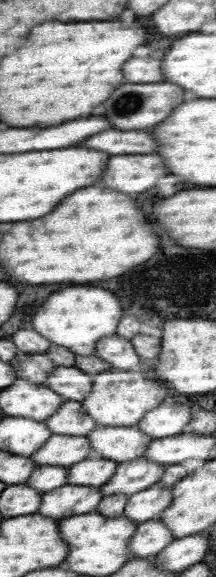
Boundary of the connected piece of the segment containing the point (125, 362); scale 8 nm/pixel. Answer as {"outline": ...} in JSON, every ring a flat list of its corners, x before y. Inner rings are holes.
{"outline":[[106,336,96,342,94,355,110,362,113,368,126,371,140,371,140,356,130,340,122,336]]}

